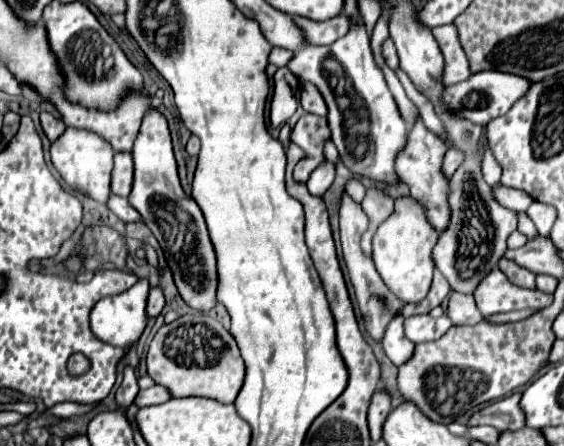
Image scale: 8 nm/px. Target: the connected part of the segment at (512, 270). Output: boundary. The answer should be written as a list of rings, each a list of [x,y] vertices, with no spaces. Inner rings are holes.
[[[501,259],[499,261],[499,269],[507,275],[507,279],[517,285],[517,287],[525,287],[525,289],[535,289],[535,273],[515,265],[513,261],[507,261],[507,259]]]

